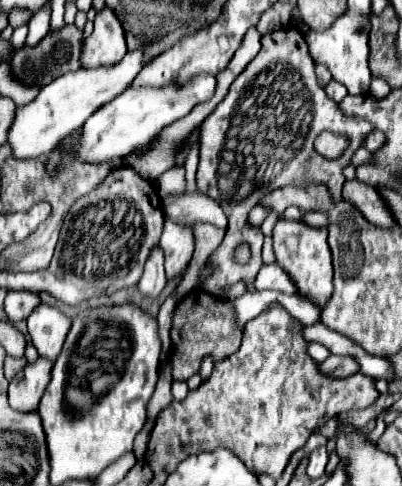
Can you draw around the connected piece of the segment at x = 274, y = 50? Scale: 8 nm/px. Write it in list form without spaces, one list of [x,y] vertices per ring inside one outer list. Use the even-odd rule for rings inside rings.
[[[273,30],[261,38],[261,44],[263,48],[259,50],[259,54],[235,78],[223,102],[201,124],[197,188],[199,192],[213,196],[213,200],[221,204],[229,220],[221,246],[207,258],[207,268],[211,270],[211,274],[205,278],[201,286],[203,290],[219,298],[223,298],[225,290],[237,282],[245,282],[247,290],[255,292],[255,276],[261,270],[263,234],[259,226],[249,224],[249,210],[243,210],[243,198],[247,202],[245,208],[253,208],[259,202],[259,192],[267,194],[275,188],[281,188],[275,186],[275,174],[279,174],[285,180],[301,178],[301,186],[313,182],[327,184],[332,198],[339,198],[342,196],[345,182],[343,166],[351,162],[353,152],[373,130],[373,126],[369,126],[365,120],[345,116],[319,86],[313,70],[313,58],[309,56],[309,48],[299,30]],[[323,130],[343,134],[349,138],[351,144],[343,152],[344,156],[328,160],[315,152],[313,142]],[[233,164],[241,166],[237,180],[229,180]],[[239,242],[251,244],[253,258],[247,266],[233,264],[231,260],[231,248]]]

